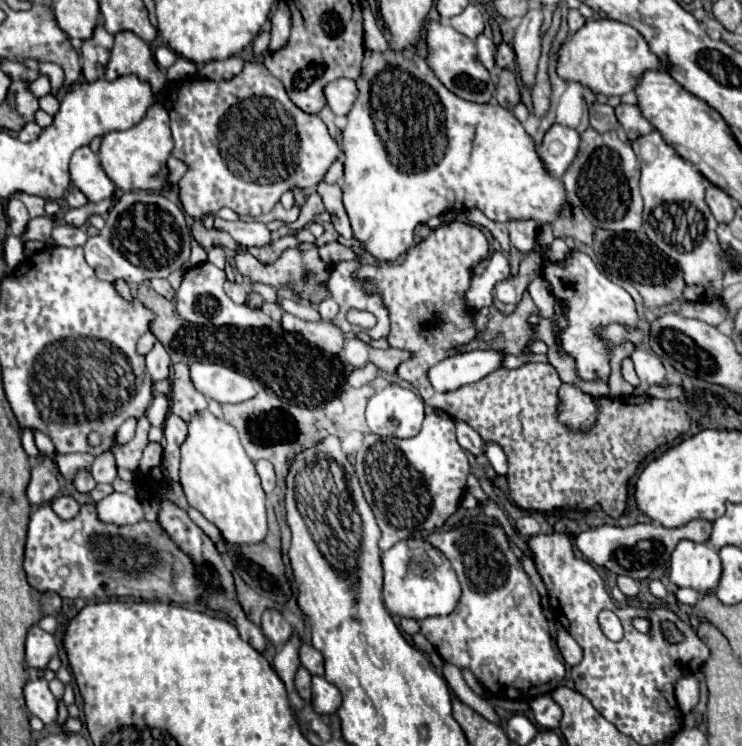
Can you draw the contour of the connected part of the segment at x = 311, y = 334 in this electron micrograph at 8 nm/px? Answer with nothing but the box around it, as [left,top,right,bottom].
[282,298,344,352]

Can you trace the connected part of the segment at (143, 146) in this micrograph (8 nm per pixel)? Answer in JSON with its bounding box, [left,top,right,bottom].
[98,102,174,192]

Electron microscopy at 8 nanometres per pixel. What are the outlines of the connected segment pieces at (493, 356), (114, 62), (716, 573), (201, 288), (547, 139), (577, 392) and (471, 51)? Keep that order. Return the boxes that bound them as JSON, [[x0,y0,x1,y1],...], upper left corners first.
[[426,350,502,392],[104,32,168,94],[670,540,722,594],[176,262,272,328],[538,124,580,178],[556,384,598,432],[426,20,494,104]]

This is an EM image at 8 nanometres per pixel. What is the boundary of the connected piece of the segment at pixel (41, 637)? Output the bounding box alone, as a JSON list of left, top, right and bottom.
[26,624,56,668]

